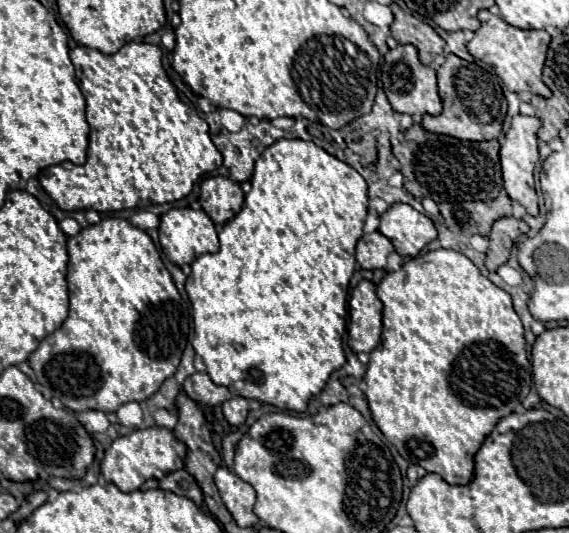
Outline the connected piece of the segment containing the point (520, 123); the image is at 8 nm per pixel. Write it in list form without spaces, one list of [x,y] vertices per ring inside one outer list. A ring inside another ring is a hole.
[[[517,114],[513,116],[511,128],[505,134],[505,142],[501,144],[501,172],[503,172],[503,188],[507,190],[511,200],[517,200],[531,216],[539,214],[537,208],[537,192],[533,186],[533,170],[535,162],[539,160],[537,152],[537,130],[541,128],[541,120],[537,116],[523,116]]]

